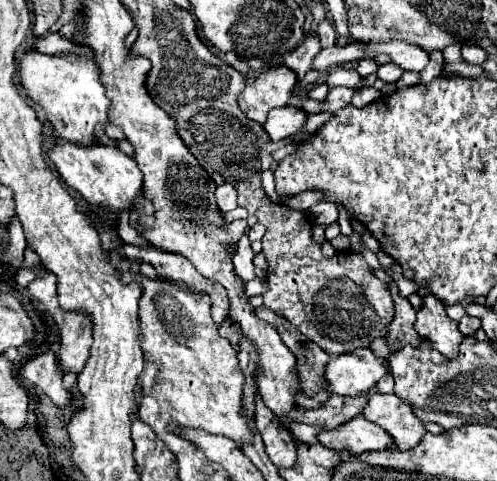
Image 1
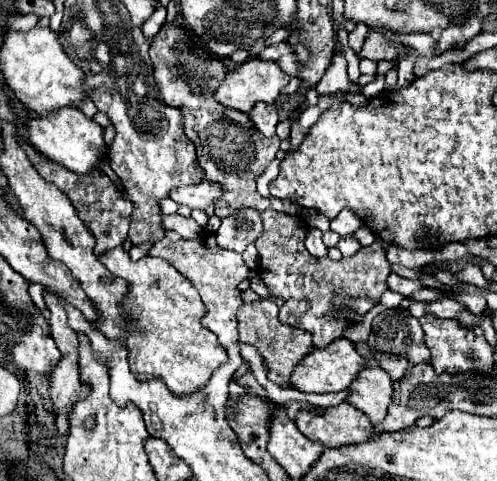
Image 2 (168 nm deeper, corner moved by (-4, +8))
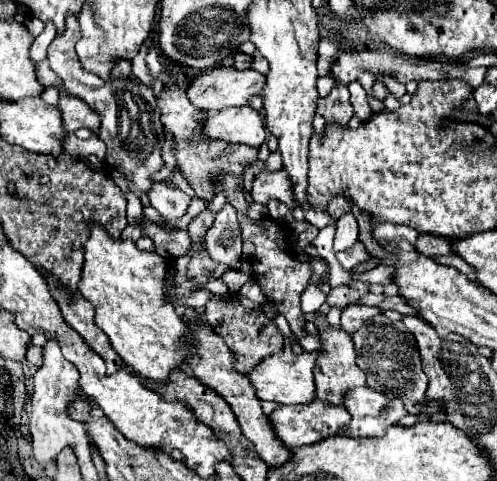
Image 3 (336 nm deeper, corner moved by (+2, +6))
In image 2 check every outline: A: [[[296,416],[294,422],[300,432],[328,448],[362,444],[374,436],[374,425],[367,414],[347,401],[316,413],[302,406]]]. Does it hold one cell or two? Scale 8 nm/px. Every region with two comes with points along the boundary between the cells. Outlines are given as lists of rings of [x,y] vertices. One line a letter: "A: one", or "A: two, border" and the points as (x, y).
A: one

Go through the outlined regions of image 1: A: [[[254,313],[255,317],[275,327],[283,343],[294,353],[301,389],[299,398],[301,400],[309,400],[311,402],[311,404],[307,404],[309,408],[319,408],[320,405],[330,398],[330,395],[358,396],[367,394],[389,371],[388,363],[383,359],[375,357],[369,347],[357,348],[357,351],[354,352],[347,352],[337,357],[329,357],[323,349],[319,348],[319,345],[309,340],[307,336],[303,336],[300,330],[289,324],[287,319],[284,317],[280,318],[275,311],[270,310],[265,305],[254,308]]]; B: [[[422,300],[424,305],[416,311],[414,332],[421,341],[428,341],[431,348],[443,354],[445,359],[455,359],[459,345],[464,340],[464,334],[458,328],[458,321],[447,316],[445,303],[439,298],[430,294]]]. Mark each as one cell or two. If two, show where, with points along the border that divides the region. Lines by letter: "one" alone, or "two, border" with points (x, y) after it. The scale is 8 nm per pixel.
A: two, border (330, 357), (323, 367), (321, 383), (321, 386), (330, 394)
B: one

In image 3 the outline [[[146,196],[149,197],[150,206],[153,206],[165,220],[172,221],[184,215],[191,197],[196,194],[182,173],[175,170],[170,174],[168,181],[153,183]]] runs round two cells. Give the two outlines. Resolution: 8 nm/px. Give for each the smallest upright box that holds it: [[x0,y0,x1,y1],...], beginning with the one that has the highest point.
[[169,170,196,197],[149,180,192,220]]

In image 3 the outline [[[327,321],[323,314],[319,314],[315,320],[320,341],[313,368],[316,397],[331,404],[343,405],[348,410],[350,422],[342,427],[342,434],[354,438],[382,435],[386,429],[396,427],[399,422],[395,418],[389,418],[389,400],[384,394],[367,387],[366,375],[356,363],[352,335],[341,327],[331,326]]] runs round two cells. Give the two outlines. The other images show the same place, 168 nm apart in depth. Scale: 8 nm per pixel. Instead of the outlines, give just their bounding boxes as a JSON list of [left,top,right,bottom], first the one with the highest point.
[[313,314,367,405],[342,387,398,437]]

